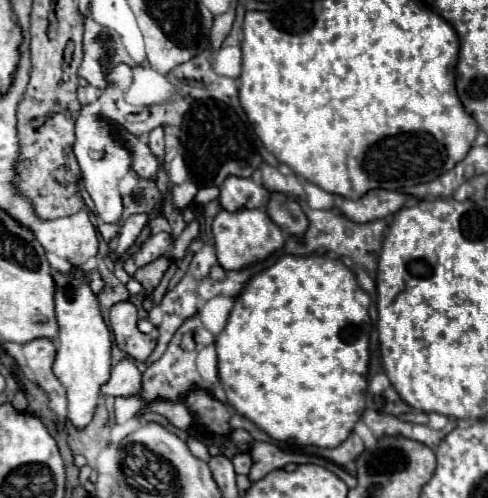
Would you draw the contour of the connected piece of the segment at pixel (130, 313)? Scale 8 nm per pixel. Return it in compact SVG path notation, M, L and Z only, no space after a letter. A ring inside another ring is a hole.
M129 300L117 302L111 306L109 322L117 346L131 358L145 362L155 348L155 338L137 330L137 308Z

